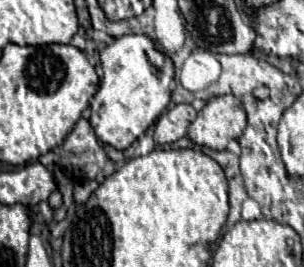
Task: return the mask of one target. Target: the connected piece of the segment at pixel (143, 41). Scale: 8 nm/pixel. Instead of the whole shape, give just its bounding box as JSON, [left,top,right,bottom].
[91,36,175,150]

